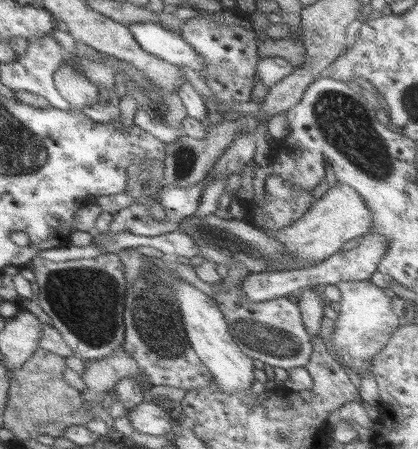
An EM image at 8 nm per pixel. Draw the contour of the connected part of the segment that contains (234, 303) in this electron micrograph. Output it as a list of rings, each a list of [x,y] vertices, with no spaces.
[[[217,284],[213,285],[213,291],[211,300],[223,314],[229,336],[243,354],[251,360],[260,360],[264,365],[277,366],[286,371],[307,364],[312,346],[310,338],[303,330],[297,304],[292,304],[285,297],[249,303],[241,291],[241,284],[225,293],[220,290],[220,284]]]

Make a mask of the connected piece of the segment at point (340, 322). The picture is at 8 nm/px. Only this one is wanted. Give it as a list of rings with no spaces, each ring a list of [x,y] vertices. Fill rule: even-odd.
[[[344,281],[337,283],[341,293],[339,312],[333,324],[331,348],[339,356],[345,370],[360,378],[362,372],[372,370],[372,358],[390,340],[390,335],[400,326],[402,319],[394,312],[389,292],[367,281]]]

